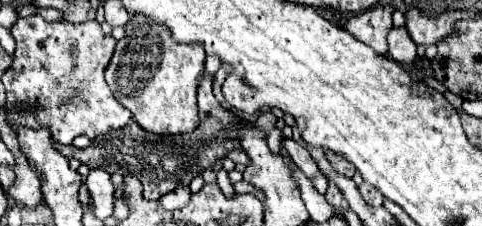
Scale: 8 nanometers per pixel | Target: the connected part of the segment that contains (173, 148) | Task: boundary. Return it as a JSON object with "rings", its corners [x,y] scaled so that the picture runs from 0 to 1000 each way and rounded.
{"rings":[[[419,336],[411,381],[411,478],[415,478],[415,549],[402,584],[382,602],[320,602],[311,584],[295,584],[286,549],[270,540],[261,566],[249,566],[249,611],[232,611],[232,664],[199,655],[199,673],[174,673],[154,646],[124,646],[124,633],[108,624],[112,655],[129,673],[137,699],[162,699],[187,743],[212,743],[228,770],[253,770],[253,779],[282,779],[295,796],[299,850],[295,867],[303,885],[328,885],[336,858],[344,858],[344,788],[357,788],[357,841],[378,823],[390,823],[407,770],[419,770],[427,743],[444,735],[452,708],[461,708],[477,664],[502,664],[494,619],[494,566],[502,549],[519,549],[531,566],[544,566],[548,584],[560,584],[568,566],[568,504],[544,496],[531,540],[510,540],[498,513],[490,513],[477,487],[465,487],[452,442],[440,416],[440,336]]]}

